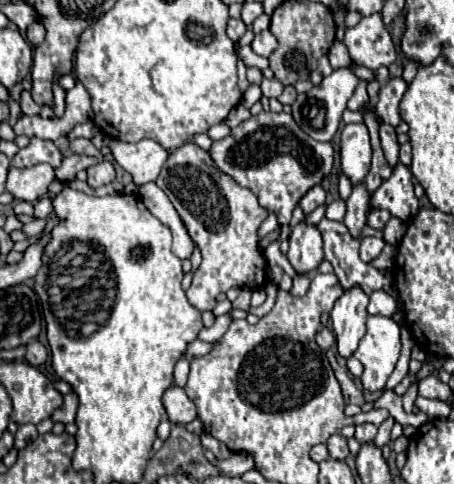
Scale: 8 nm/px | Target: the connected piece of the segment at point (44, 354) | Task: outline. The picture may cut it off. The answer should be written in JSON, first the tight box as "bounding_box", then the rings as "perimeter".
{"bounding_box":[26,340,48,366],"perimeter":[[[32,340],[32,342],[26,346],[26,360],[28,360],[32,366],[44,364],[46,358],[48,358],[48,350],[46,350],[46,346],[42,346],[38,340]]]}

